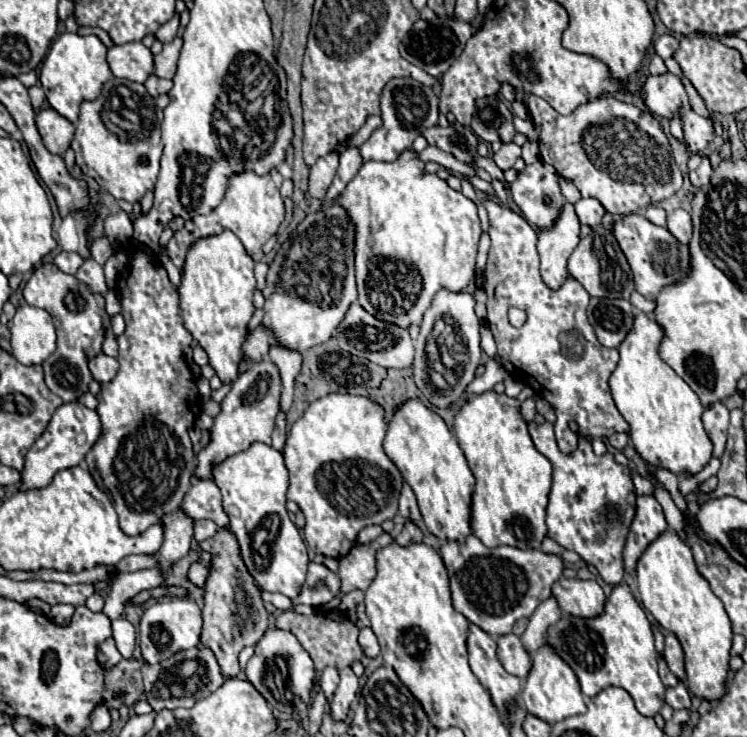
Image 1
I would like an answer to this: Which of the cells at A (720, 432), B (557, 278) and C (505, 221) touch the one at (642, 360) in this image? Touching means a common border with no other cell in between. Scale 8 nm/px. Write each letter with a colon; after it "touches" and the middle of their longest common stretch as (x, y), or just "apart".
A: touches (706, 432)
B: apart
C: touches (612, 395)

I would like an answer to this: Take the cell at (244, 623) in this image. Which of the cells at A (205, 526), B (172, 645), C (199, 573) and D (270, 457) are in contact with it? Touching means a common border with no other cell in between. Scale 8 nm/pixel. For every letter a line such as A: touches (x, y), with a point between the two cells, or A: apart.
A: touches (210, 537)
B: touches (201, 627)
C: touches (210, 564)
D: touches (242, 560)

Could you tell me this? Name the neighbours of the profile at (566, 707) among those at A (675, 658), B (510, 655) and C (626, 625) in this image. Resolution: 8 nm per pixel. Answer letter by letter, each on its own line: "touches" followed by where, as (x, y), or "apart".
A: apart
B: touches (530, 668)
C: touches (569, 665)

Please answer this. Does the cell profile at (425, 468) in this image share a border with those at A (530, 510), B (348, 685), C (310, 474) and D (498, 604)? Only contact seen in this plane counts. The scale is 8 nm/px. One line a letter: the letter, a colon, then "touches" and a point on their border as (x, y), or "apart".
A: touches (472, 474)
B: apart
C: touches (388, 455)
D: touches (459, 541)

